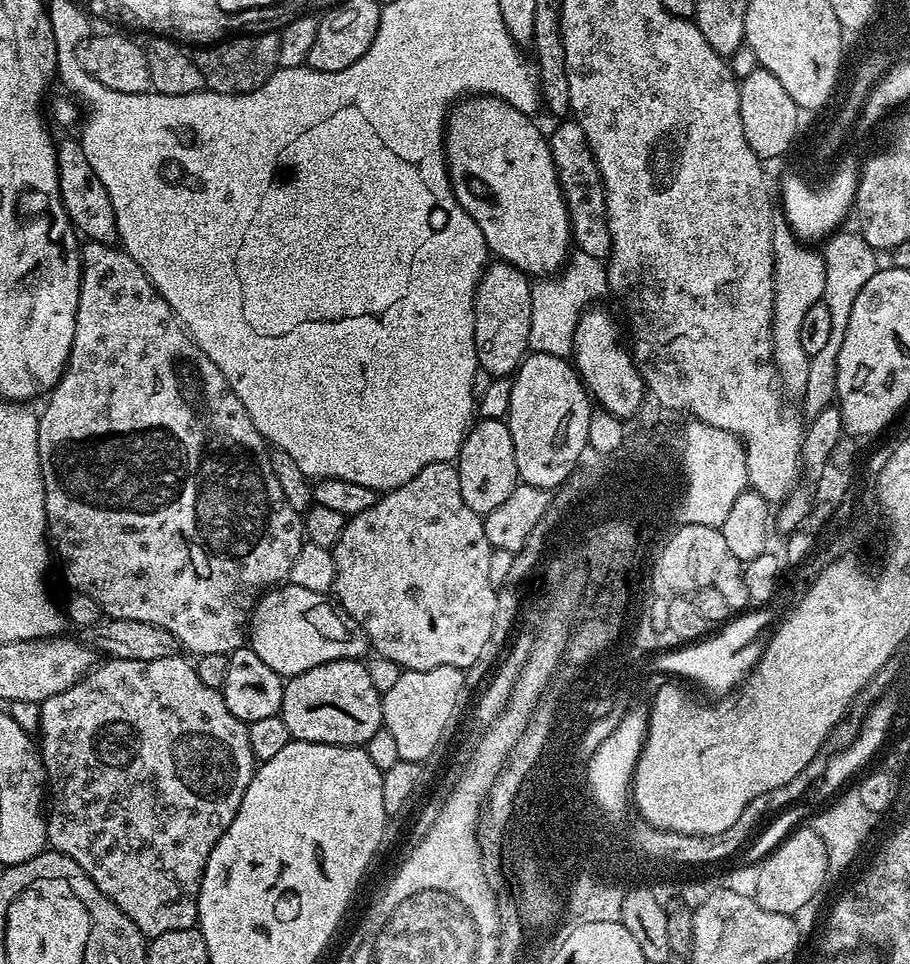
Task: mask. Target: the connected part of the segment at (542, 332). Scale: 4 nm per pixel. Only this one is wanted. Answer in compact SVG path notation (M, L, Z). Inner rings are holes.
M579 250L573 251L559 272L537 279L532 285L529 349L542 354L571 357L574 330L580 315L593 307L599 301L596 299L607 292L608 269L605 261L590 258L590 254Z

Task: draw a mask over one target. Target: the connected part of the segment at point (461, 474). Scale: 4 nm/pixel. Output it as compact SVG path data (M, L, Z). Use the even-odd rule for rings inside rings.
M477 419L469 427L454 463L466 506L481 514L502 506L520 478L518 462L514 462L514 438L510 438L510 430L503 419Z

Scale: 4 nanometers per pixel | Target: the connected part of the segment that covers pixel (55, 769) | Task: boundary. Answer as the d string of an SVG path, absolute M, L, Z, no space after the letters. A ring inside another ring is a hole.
M180 654L171 656L170 658L157 658L154 662L130 662L129 660L108 658L100 662L104 664L97 663L92 671L87 672L74 686L70 686L68 690L62 690L62 694L54 694L54 698L46 698L39 705L40 730L38 733L38 751L40 759L44 762L46 792L50 797L50 807L47 809L46 819L48 821L48 844L50 845L51 851L61 852L70 858L74 858L74 862L78 862L78 866L82 866L82 870L86 870L90 882L94 882L94 886L98 886L98 890L102 890L102 894L106 894L106 898L110 898L115 902L122 910L122 914L126 914L126 918L130 918L130 922L134 922L134 926L138 926L138 930L146 938L151 938L158 934L166 934L169 930L186 930L187 928L197 927L198 898L200 897L200 887L202 886L204 871L206 870L206 862L210 858L210 854L214 850L218 838L222 838L222 834L228 829L230 822L234 822L234 814L238 814L238 806L242 806L242 798L246 794L246 786L250 786L252 775L256 773L258 767L258 762L250 750L248 725L244 724L238 718L234 718L234 714L230 714L230 710L226 710L223 691L204 685L198 679L193 661L191 659L183 660L183 658L188 659Z

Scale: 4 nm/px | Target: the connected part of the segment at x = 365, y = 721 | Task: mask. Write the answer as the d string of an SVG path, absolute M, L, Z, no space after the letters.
M359 659L330 661L287 677L280 717L286 722L286 730L290 730L293 740L364 746L384 723L382 695L370 680L367 663Z

